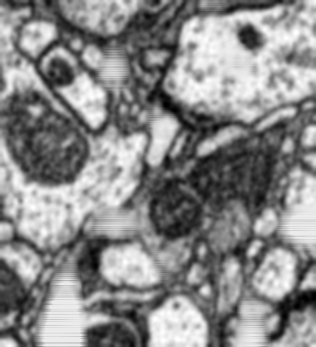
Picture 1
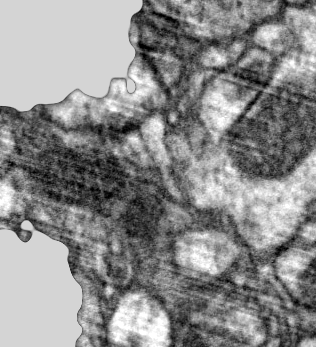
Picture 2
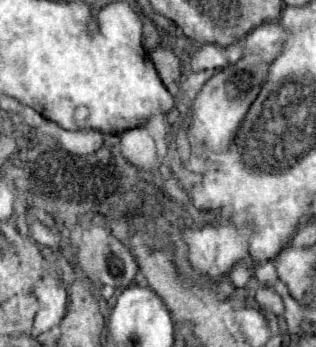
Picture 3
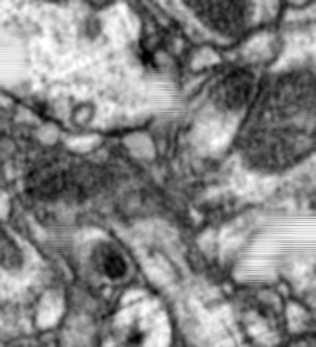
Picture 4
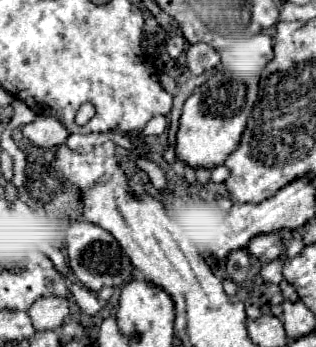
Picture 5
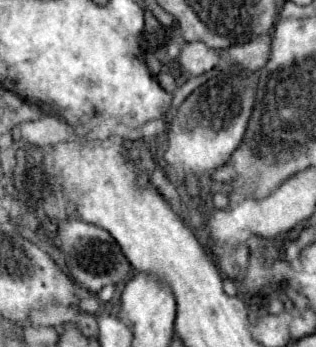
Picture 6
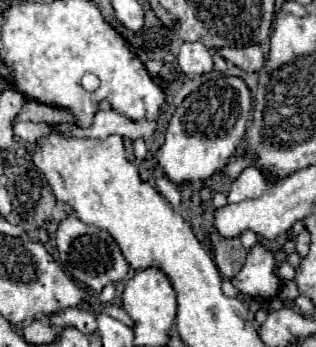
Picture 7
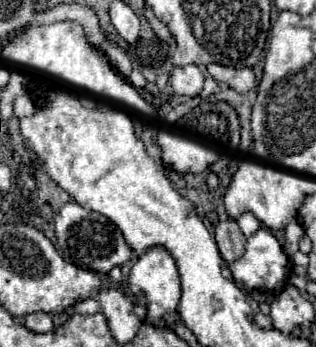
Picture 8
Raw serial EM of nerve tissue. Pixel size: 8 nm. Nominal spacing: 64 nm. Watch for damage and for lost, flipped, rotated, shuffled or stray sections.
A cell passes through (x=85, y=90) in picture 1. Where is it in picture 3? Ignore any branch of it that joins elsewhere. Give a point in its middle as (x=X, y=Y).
(x=224, y=100)

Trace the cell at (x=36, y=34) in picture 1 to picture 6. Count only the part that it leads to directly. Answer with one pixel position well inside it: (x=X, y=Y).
(x=255, y=56)

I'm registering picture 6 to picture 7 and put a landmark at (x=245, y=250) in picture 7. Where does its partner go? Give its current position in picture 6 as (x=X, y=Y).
(x=245, y=250)

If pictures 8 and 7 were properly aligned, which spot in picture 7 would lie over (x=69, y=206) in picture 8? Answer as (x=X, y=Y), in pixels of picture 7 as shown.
(x=65, y=219)

